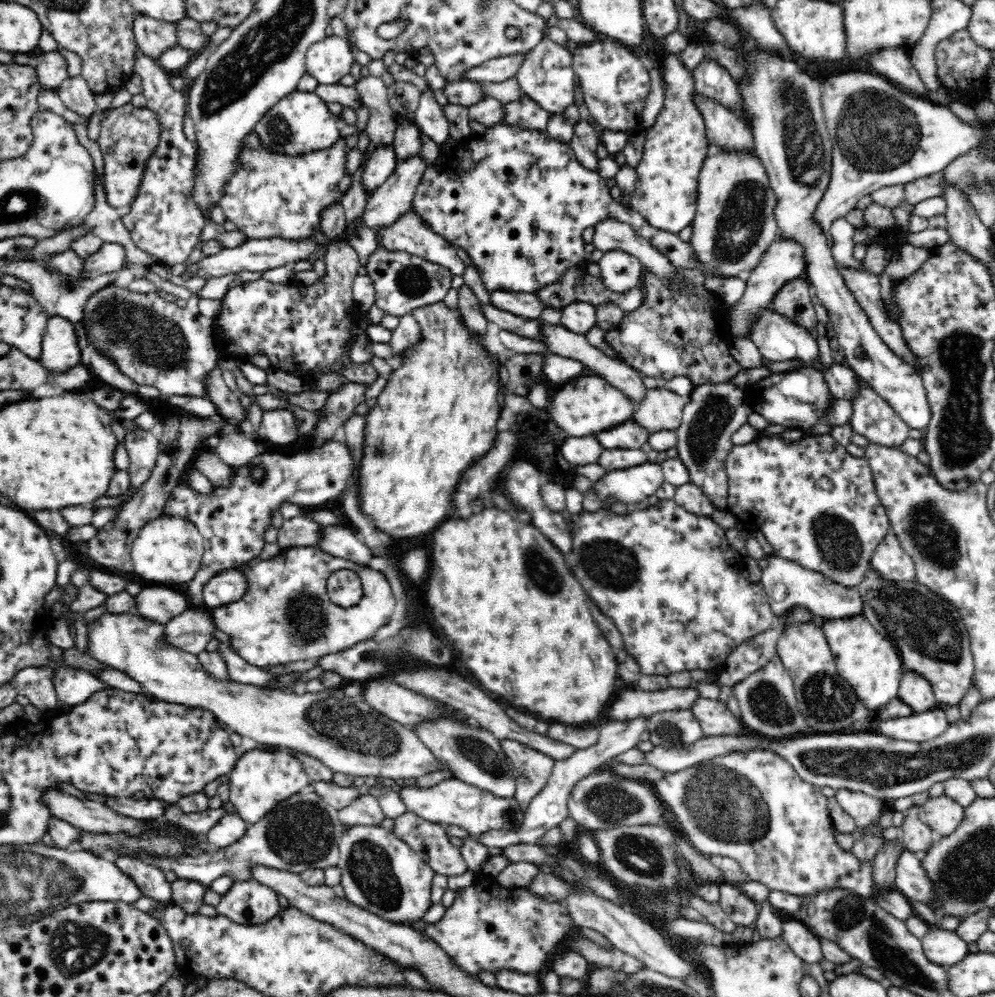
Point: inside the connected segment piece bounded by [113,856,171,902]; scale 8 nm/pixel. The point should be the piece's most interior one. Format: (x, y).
(152, 881)

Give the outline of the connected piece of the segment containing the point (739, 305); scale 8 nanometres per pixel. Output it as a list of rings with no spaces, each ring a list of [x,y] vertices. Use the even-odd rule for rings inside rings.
[[[778,236],[775,242],[767,249],[767,252],[761,257],[758,262],[750,272],[747,280],[746,290],[742,295],[742,298],[733,306],[731,314],[728,319],[729,321],[729,331],[733,335],[742,336],[744,338],[748,337],[748,322],[750,318],[760,312],[762,308],[766,306],[771,306],[771,300],[774,295],[786,282],[794,279],[805,278],[806,274],[806,249],[798,243],[798,240],[793,238],[784,238],[783,236]]]

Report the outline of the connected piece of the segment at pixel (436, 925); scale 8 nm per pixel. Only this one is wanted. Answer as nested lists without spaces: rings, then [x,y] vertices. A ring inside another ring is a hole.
[[[481,873],[472,886],[455,891],[452,905],[444,910],[444,916],[440,920],[425,922],[418,933],[436,943],[460,971],[480,981],[479,974],[484,971],[495,975],[498,971],[507,970],[538,976],[548,972],[553,958],[567,951],[565,944],[578,930],[580,927],[572,920],[564,904],[548,902],[527,887],[506,888],[496,877]]]

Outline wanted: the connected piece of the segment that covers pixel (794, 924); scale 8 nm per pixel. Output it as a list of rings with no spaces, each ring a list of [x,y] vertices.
[[[786,920],[782,923],[782,939],[792,952],[807,963],[818,963],[823,959],[818,936],[802,921]]]

